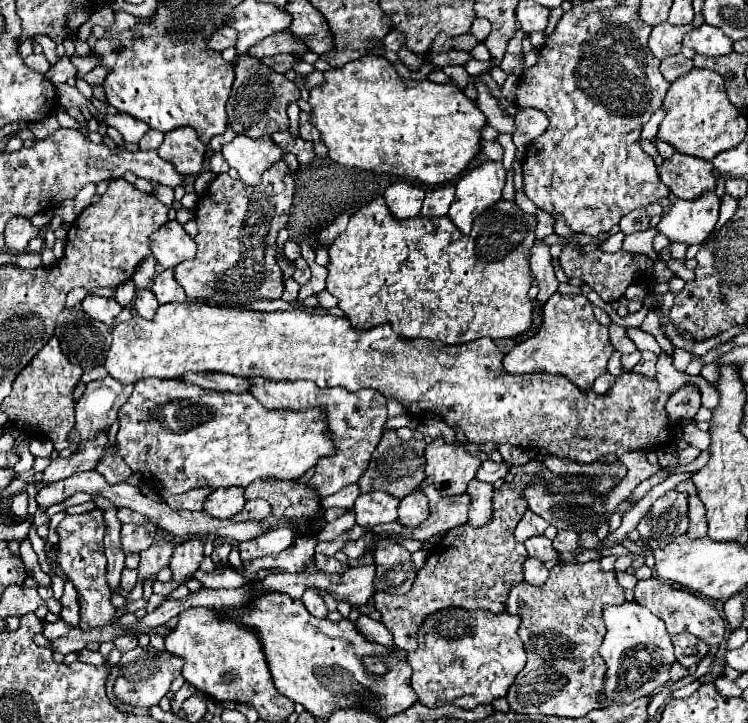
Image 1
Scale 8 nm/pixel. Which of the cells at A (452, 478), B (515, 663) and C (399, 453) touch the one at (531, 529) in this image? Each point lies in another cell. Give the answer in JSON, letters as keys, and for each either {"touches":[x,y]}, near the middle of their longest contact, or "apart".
{"A":"apart","B":"apart","C":"apart"}

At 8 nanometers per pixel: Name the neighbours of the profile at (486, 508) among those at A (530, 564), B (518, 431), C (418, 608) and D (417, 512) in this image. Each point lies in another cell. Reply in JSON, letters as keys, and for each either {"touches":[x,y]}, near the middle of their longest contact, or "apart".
{"A":"apart","B":"apart","C":{"touches":[492,515]},"D":"apart"}

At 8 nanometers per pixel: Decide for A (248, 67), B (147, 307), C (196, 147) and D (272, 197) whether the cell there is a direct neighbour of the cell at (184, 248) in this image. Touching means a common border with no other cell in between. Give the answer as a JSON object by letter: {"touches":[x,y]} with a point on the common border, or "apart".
{"A":"apart","B":"apart","C":"apart","D":{"touches":[192,258]}}

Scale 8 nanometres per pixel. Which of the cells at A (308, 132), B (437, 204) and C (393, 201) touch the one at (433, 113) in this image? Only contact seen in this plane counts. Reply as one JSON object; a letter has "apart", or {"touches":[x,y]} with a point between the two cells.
{"A":{"touches":[315,126]},"B":{"touches":[440,184]},"C":{"touches":[413,181]}}

